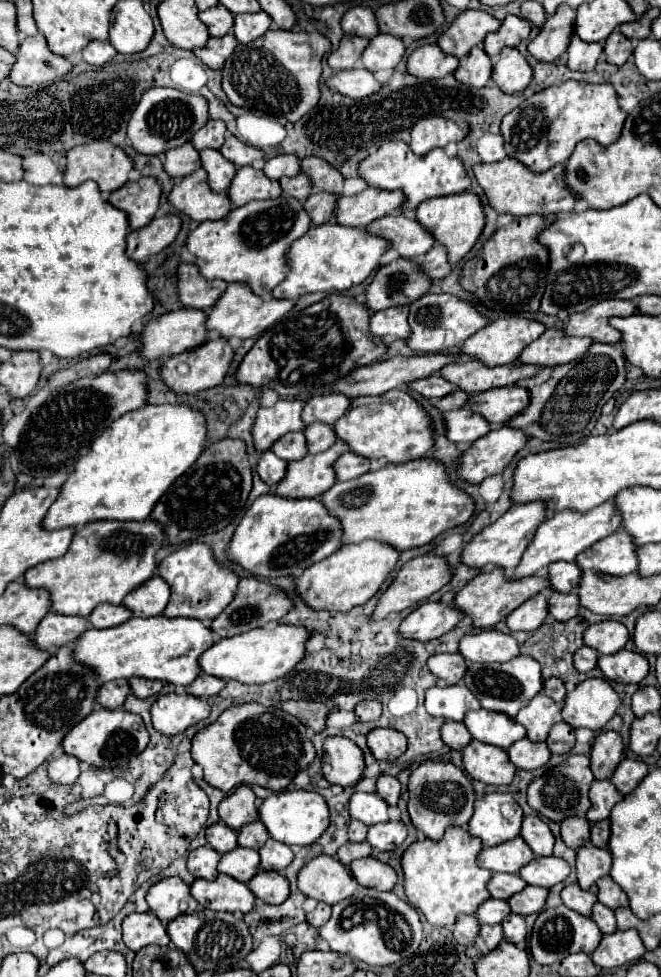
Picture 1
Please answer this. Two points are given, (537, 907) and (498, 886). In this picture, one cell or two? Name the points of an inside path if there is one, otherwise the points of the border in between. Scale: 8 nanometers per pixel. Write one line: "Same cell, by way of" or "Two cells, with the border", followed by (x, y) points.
Two cells, with the border (508, 900), (513, 895), (515, 895), (515, 893), (520, 893), (521, 891), (523, 891), (523, 889), (525, 889), (525, 887), (527, 887), (528, 884)

